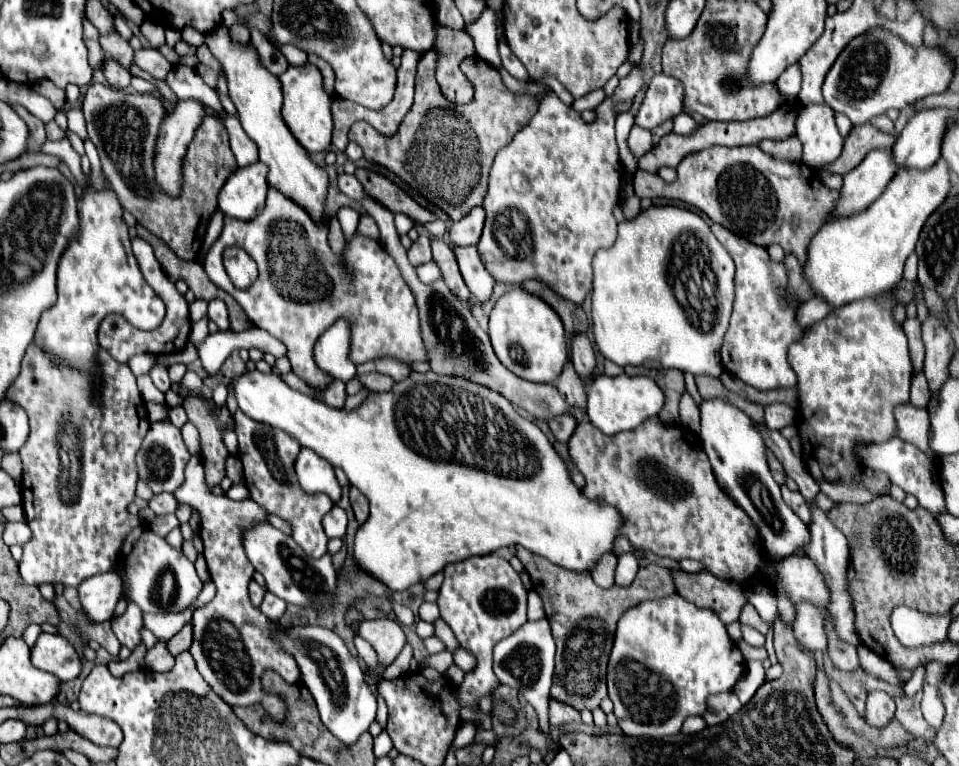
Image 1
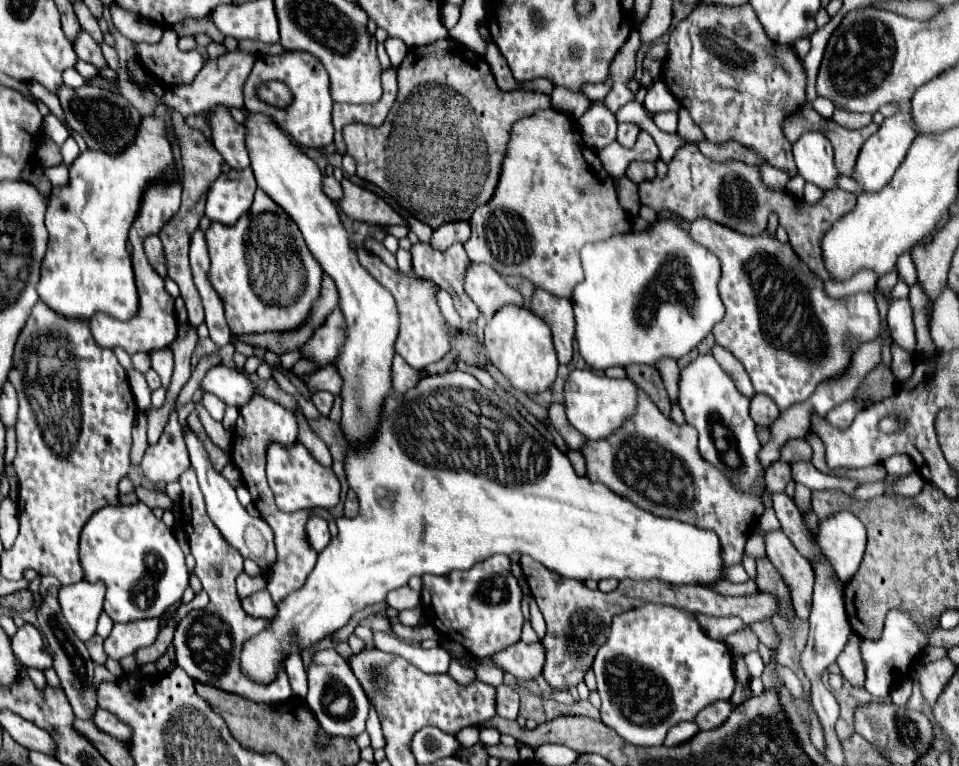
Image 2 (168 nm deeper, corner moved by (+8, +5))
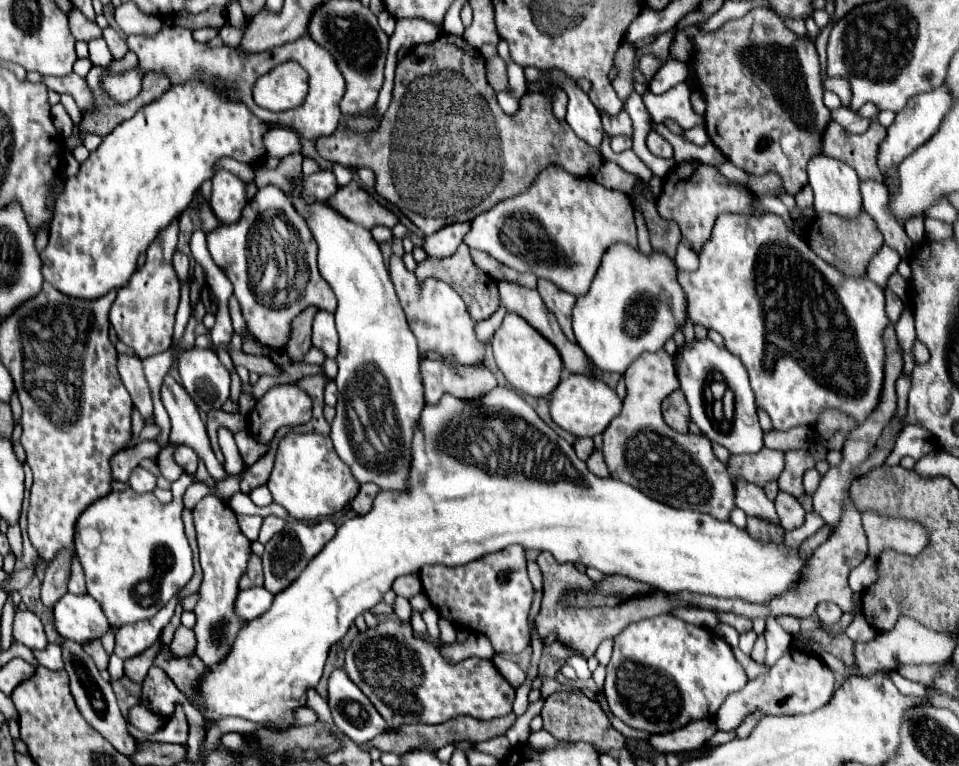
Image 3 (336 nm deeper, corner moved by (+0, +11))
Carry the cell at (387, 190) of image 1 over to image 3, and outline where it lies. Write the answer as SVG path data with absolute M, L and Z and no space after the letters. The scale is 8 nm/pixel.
M354 182L338 188L338 192L328 198L328 202L342 216L346 216L348 220L352 220L352 222L356 222L356 224L360 224L360 226L364 226L368 230L372 226L376 226L376 224L392 228L392 226L396 226L400 222L394 212L380 206L376 200L372 200Z

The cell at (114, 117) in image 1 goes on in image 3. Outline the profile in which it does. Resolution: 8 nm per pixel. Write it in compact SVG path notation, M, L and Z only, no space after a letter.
M70 72L68 76L46 78L44 84L46 84L50 90L58 92L58 94L70 94L70 96L76 100L76 104L78 104L78 108L80 108L82 114L92 112L92 108L96 108L96 106L94 106L92 90L88 88L86 80L84 80L84 78L76 78L74 72Z

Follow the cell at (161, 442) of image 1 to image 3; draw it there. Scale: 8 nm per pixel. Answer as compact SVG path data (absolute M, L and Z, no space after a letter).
M176 446L176 450L174 450L174 460L176 460L176 464L184 470L184 472L188 472L188 474L194 474L196 472L196 468L198 468L198 456L192 452L192 448L188 448L188 446Z

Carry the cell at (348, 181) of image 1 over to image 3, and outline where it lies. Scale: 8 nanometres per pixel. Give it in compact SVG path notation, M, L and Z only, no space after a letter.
M320 170L304 180L304 198L306 200L328 200L332 192L338 190L338 182L334 172Z

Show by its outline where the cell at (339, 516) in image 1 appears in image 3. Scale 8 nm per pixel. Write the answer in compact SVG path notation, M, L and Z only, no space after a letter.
M288 518L284 530L278 532L278 534L274 534L266 542L266 552L262 556L264 578L266 578L264 588L268 588L274 594L278 594L284 588L288 588L300 576L300 572L308 566L308 562L324 548L324 544L334 538L334 534L336 534L336 524L330 522L330 520L308 524L308 522L300 522L300 520Z

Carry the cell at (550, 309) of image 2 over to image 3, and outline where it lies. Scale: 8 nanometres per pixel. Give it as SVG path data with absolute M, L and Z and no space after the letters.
M538 280L538 292L540 292L546 308L558 318L568 340L576 342L576 336L572 332L572 308L576 304L576 296L560 290L556 284L552 284L548 280Z

